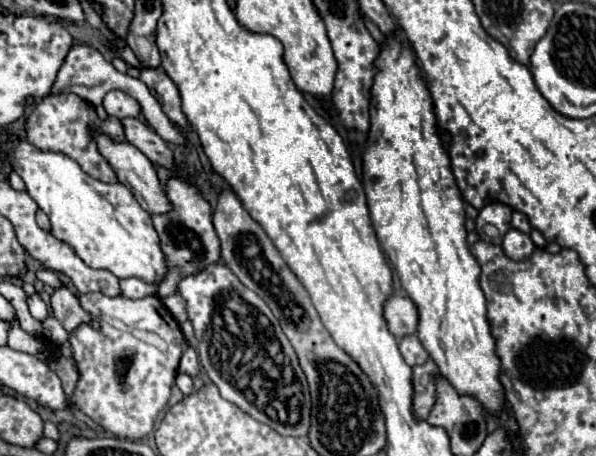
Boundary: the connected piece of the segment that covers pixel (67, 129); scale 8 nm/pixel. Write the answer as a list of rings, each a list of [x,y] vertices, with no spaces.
[[[48,94],[34,108],[34,112],[30,114],[30,118],[26,122],[26,132],[28,132],[26,140],[32,142],[40,150],[52,150],[52,152],[68,154],[92,178],[98,178],[102,182],[116,182],[116,176],[114,176],[112,168],[106,164],[106,160],[96,150],[96,142],[90,136],[90,124],[96,124],[104,134],[108,134],[108,136],[112,136],[116,140],[124,140],[122,124],[120,124],[118,118],[108,118],[106,122],[98,120],[96,110],[88,102],[84,102],[80,96],[76,96],[76,94],[56,94],[56,96]]]

